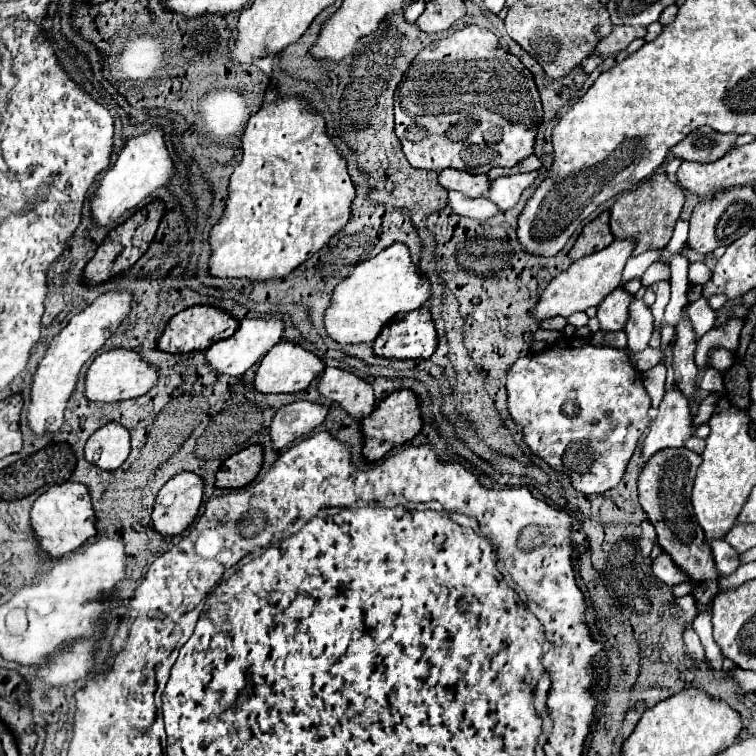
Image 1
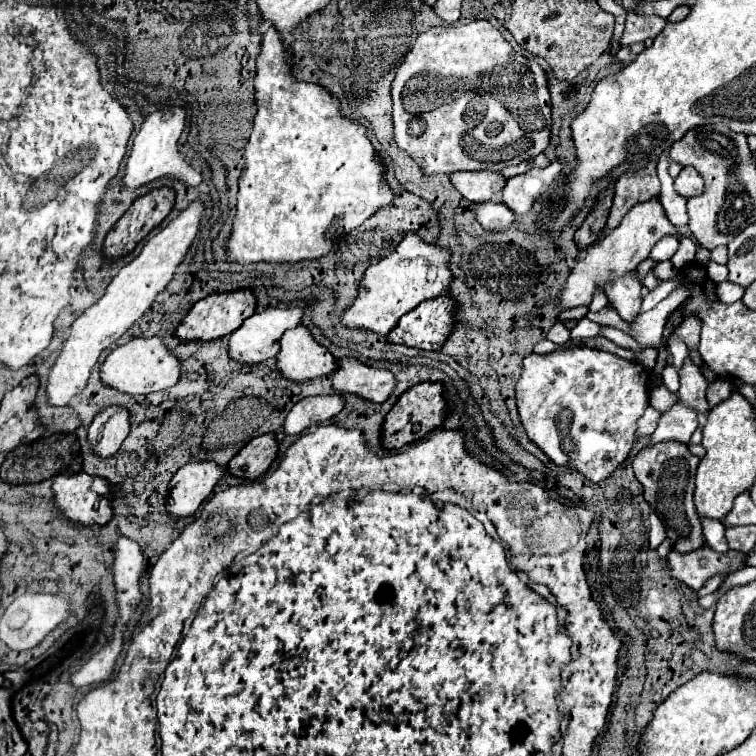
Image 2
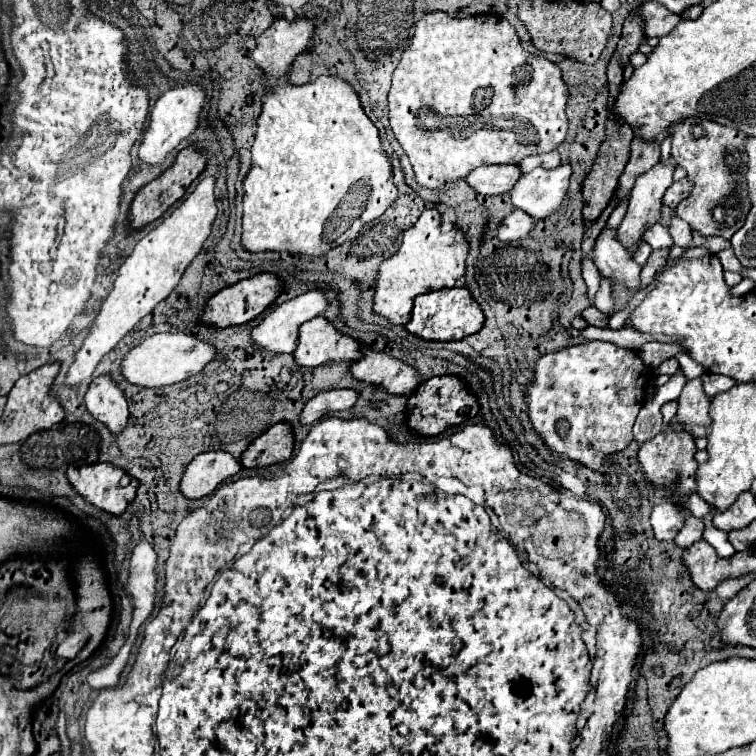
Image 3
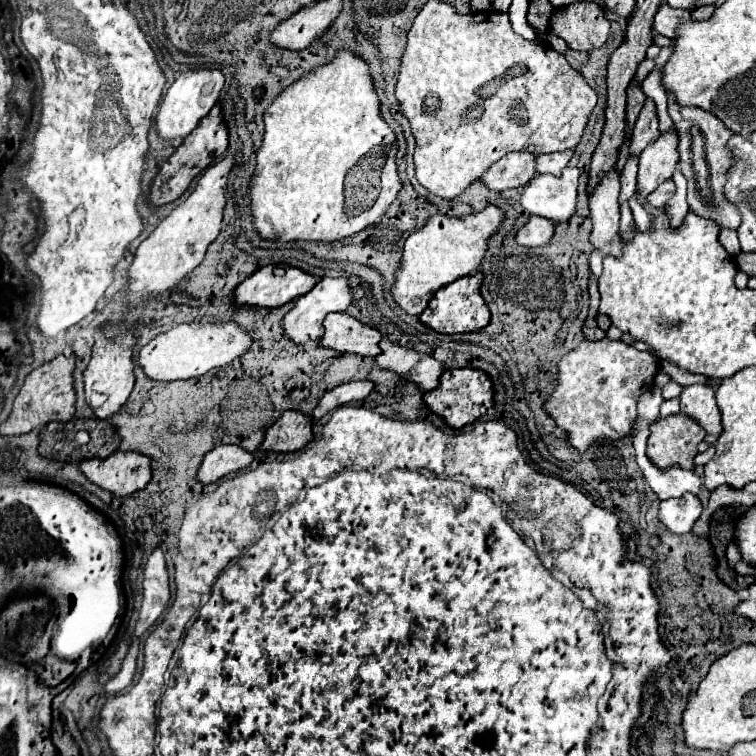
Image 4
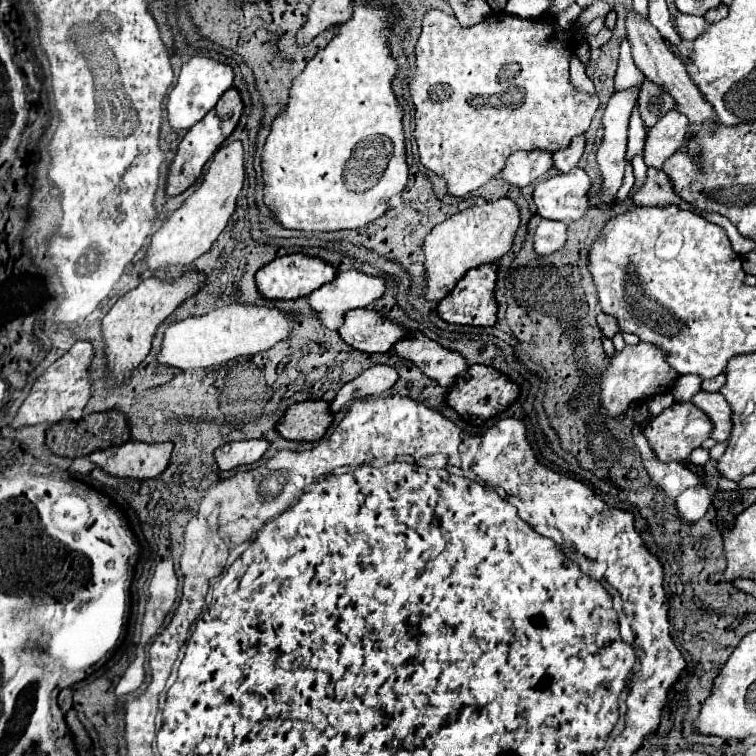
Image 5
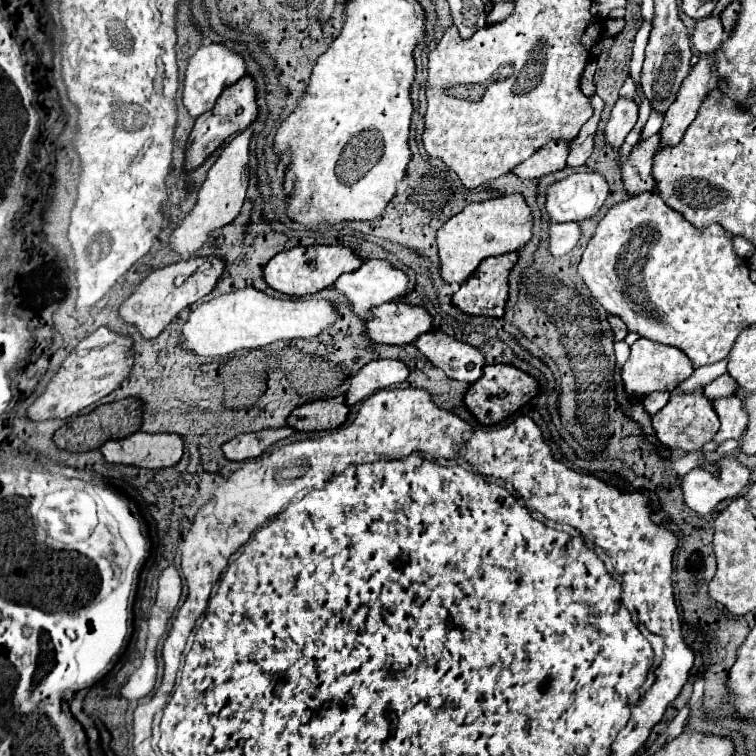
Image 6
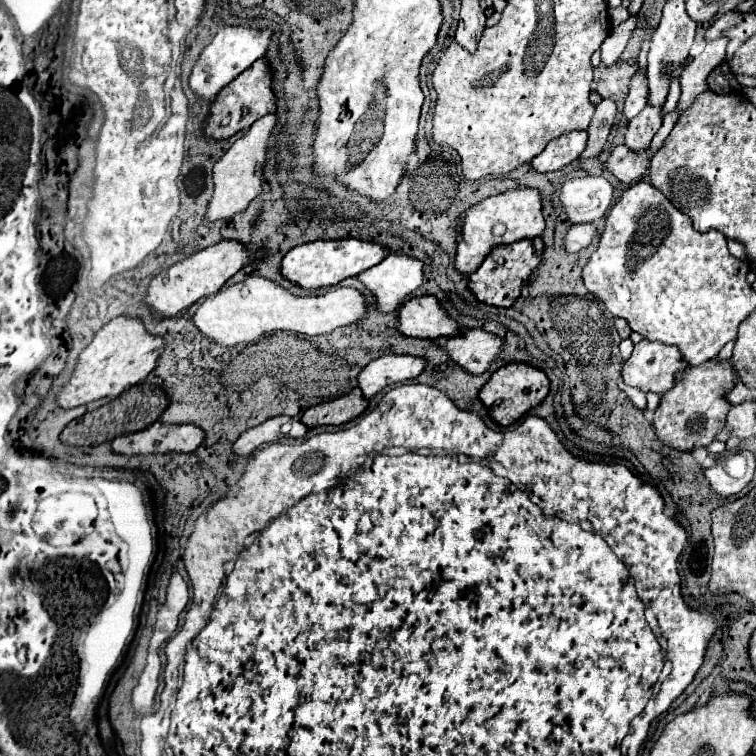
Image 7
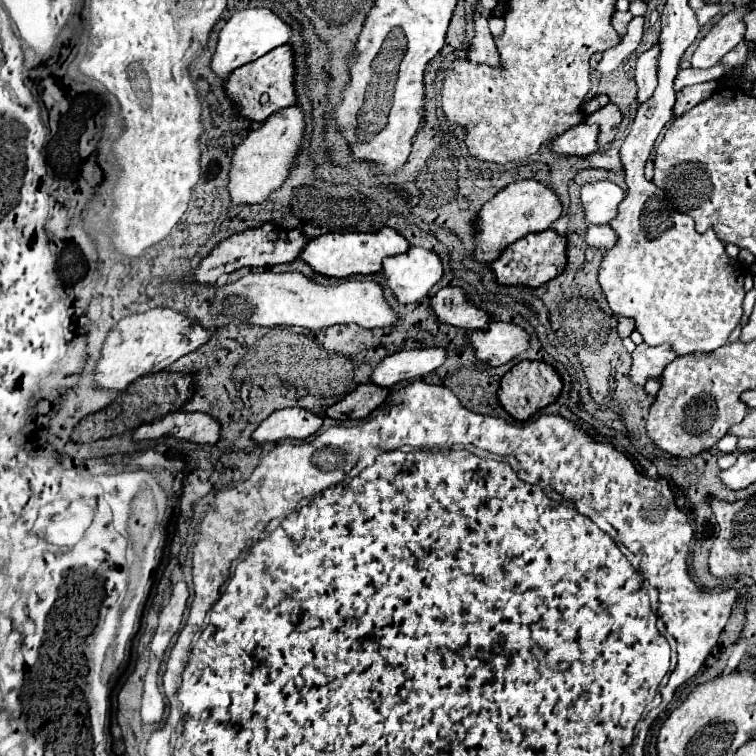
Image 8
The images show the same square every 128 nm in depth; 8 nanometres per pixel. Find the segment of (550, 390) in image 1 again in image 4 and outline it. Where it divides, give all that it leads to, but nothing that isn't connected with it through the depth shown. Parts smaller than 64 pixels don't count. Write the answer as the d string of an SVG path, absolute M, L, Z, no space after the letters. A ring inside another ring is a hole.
M604 338L598 342L584 340L576 350L568 352L558 362L558 370L560 370L558 386L554 394L546 400L544 408L556 420L556 424L568 432L568 442L580 452L584 452L598 438L618 440L630 434L630 424L636 420L636 402L642 392L648 392L654 388L654 378L662 370L662 366L652 352L640 352L624 344L622 340L612 342L610 338Z

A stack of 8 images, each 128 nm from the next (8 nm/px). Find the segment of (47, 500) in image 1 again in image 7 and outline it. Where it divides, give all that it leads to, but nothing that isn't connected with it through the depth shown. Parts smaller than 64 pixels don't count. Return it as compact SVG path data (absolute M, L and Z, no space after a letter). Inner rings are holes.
M154 422L150 428L118 436L112 442L120 454L154 454L154 452L194 452L204 442L204 430L194 424Z

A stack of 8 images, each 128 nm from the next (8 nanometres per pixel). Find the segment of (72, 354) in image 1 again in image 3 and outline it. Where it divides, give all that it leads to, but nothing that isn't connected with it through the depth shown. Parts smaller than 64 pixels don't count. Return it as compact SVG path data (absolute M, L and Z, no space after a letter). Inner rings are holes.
M214 176L200 180L196 190L188 194L186 200L180 206L176 206L168 218L162 220L162 224L150 230L136 244L132 254L124 260L124 264L118 270L118 278L114 282L112 292L108 294L96 320L92 322L86 342L76 352L76 360L66 376L66 384L74 386L92 378L92 372L100 362L100 358L106 352L110 352L146 314L154 310L158 302L162 302L178 286L184 270L200 254L204 242L212 234L212 224L218 214L214 186L216 186Z

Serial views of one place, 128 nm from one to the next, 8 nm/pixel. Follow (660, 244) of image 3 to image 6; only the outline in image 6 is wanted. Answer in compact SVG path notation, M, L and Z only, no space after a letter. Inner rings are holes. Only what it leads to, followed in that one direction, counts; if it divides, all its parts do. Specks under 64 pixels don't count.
M652 110L642 130L639 142L642 142L642 140L646 140L646 138L649 138L650 136L653 136L654 134L659 132L662 126L662 123L664 121L664 117L665 117L665 114L661 114L656 110Z

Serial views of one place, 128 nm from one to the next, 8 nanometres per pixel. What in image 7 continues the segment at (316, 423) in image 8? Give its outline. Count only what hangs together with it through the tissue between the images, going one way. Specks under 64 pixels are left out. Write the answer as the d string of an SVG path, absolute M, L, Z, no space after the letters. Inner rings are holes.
M274 416L268 418L266 422L246 430L236 442L234 442L234 452L236 454L250 454L252 450L256 450L260 444L268 444L268 442L276 442L282 438L304 438L306 432L310 428L306 424L300 422L300 418L292 418L292 416Z

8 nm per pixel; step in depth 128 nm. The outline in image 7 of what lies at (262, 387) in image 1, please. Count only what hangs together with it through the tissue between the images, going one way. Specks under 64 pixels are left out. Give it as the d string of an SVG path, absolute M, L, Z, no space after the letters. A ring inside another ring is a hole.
M416 296L400 308L398 330L412 338L440 338L460 332L460 324L442 308L436 296Z

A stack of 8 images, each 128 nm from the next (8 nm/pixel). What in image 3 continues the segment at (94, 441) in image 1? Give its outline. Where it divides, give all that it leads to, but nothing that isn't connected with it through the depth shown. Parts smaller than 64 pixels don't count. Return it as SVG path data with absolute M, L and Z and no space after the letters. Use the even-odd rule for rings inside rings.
M102 374L92 380L84 394L84 404L88 412L96 420L104 422L114 434L126 426L128 402L110 374Z

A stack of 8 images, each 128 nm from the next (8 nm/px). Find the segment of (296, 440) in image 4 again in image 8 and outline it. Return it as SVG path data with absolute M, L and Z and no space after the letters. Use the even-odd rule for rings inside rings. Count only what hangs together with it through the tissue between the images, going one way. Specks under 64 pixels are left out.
M372 382L360 384L354 392L350 392L346 398L336 402L326 410L330 418L346 420L346 418L366 418L372 410L376 410L388 396L390 390L380 388Z

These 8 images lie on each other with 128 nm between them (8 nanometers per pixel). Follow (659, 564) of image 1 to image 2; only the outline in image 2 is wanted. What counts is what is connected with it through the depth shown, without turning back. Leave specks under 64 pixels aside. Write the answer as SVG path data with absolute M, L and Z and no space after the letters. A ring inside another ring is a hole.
M702 544L698 552L680 554L672 550L666 558L672 576L694 590L700 590L706 584L706 580L710 580L716 574L730 574L746 568L746 554L736 550L718 554L708 544Z

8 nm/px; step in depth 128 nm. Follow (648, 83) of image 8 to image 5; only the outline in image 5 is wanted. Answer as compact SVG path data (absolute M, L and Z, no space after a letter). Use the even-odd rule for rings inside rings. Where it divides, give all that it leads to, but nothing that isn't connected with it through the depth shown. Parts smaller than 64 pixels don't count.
M614 92L610 98L602 124L604 140L598 148L598 166L602 172L602 202L614 202L624 176L624 156L626 156L626 136L628 120L634 108L634 96L630 92Z

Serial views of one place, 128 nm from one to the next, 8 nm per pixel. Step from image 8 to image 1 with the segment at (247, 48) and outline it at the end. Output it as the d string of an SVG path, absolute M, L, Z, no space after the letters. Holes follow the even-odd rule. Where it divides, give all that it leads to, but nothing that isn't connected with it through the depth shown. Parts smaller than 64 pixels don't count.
M152 126L148 132L134 136L126 142L124 150L120 152L116 164L104 174L98 184L96 196L92 198L92 216L96 224L112 224L116 222L126 210L134 208L142 202L150 192L160 186L168 186L172 176L176 176L176 164L168 152L164 132L158 126Z

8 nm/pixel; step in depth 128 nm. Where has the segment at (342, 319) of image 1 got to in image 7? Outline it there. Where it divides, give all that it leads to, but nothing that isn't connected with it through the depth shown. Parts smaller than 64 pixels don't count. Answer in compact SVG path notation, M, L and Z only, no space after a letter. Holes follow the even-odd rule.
M514 188L502 194L490 196L476 206L468 208L458 218L458 248L456 248L456 268L464 274L472 274L482 260L492 252L494 246L512 244L522 238L536 238L544 232L546 220L542 214L542 194L534 188Z

